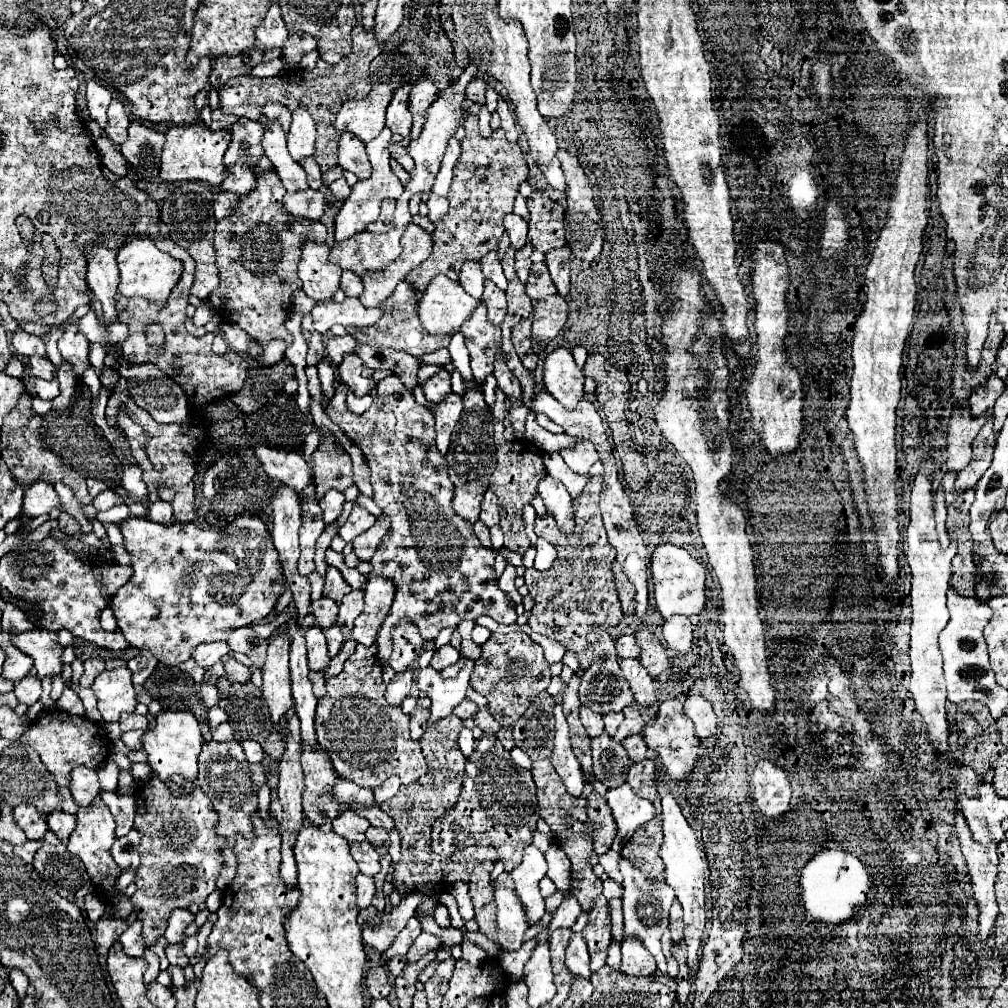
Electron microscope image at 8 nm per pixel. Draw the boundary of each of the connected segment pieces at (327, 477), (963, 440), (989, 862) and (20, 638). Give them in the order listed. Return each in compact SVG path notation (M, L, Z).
M326 438L318 444L314 456L314 484L316 500L320 500L328 490L336 488L344 492L352 486L352 466L350 456L336 446L334 438Z
M956 410L950 420L948 428L948 440L946 440L946 452L948 452L948 470L960 472L968 466L970 462L970 452L972 452L972 442L986 422L986 414L972 418L970 410Z
M960 812L956 814L956 832L960 836L960 846L962 846L962 854L966 858L968 864L968 872L972 878L972 890L974 890L974 898L980 904L980 926L990 930L990 926L996 920L998 914L998 906L990 904L990 884L994 884L996 874L998 874L998 854L996 854L996 844L978 844L972 840L972 834L968 830L966 820L960 816Z
M32 630L26 634L18 634L18 636L12 636L12 644L34 660L34 668L40 680L62 674L64 648L58 644L58 638L54 632Z

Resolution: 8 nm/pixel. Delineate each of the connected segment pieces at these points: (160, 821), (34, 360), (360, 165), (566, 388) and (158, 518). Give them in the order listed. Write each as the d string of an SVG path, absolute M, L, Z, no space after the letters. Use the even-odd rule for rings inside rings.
M152 774L148 780L140 782L134 796L134 828L142 832L142 842L138 846L140 866L132 904L136 908L136 918L144 924L144 942L150 946L158 936L164 934L170 910L206 902L208 894L216 890L216 878L224 868L222 848L228 844L228 840L216 834L214 826L218 824L218 814L198 786L190 796L176 798L168 786Z
M32 356L32 358L30 358L30 372L32 372L32 376L44 378L44 380L54 380L54 376L56 376L56 366L54 366L48 358Z
M344 132L340 136L340 142L338 142L338 164L344 170L354 172L360 180L370 178L370 162L368 162L368 154L366 154L366 148L364 148L364 142L358 136L350 134L350 132Z
M558 348L546 356L544 386L564 408L576 408L584 394L584 374L574 364L570 350Z
M150 502L148 504L148 518L162 524L162 526L170 526L172 520L172 506L170 502Z

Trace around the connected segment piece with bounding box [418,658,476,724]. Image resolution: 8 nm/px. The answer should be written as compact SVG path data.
M464 658L464 668L458 672L458 676L448 680L430 666L418 672L418 688L424 690L432 700L430 724L452 714L452 710L466 698L466 690L470 688L470 677L475 666L476 662Z

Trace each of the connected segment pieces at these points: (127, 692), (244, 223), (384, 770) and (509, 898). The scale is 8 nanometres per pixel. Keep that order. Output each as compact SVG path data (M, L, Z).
M128 668L104 670L94 680L92 690L98 698L98 710L104 722L118 722L122 712L134 712L136 708L136 692Z
M260 174L252 194L240 198L238 212L228 220L218 222L214 234L220 286L208 296L208 302L226 322L234 322L246 330L260 348L266 348L274 338L292 342L284 322L292 308L294 292L302 288L302 282L296 276L302 242L306 238L326 242L326 228L322 222L298 220L286 212L282 204L284 192L278 174Z
M358 644L356 652L346 660L344 670L336 678L326 680L326 696L318 700L316 706L316 738L320 746L328 752L334 770L364 788L376 788L390 776L400 776L402 784L412 784L426 774L426 760L420 752L420 744L410 738L408 714L400 706L390 706L384 698L386 684L382 680L382 666L376 658L376 644L366 648Z
M494 888L494 898L498 906L498 932L500 944L506 950L520 950L524 944L524 934L530 928L530 920L526 916L526 908L518 902L514 890Z

